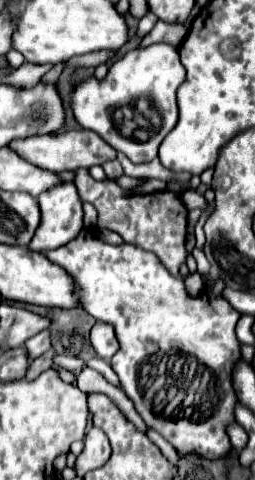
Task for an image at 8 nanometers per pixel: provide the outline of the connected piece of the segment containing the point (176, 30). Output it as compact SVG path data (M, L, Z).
M156 22L156 26L142 38L140 48L156 44L156 42L166 42L166 44L174 44L180 46L182 40L186 36L186 28L182 24L166 24L166 22Z

